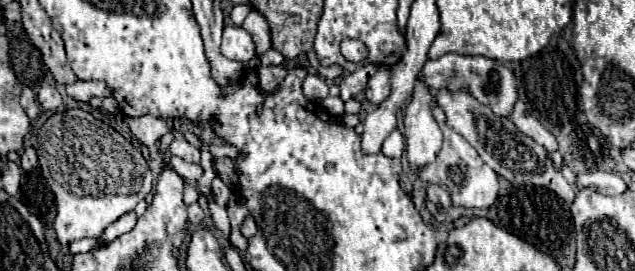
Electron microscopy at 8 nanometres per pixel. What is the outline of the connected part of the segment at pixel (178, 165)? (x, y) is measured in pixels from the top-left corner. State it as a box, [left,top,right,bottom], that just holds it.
[171,157,203,181]

